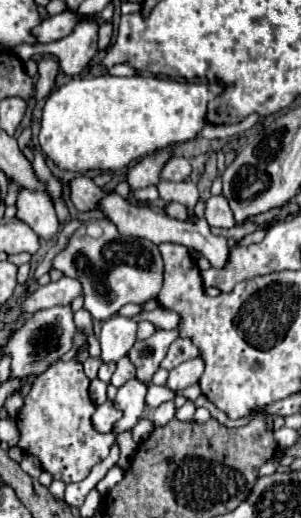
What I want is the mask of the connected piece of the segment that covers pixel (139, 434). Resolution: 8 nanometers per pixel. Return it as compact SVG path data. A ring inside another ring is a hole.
M142 418L142 420L134 426L134 430L132 430L134 440L136 440L136 442L144 442L144 440L148 438L148 434L152 432L152 428L154 428L154 424L152 424L148 418Z

